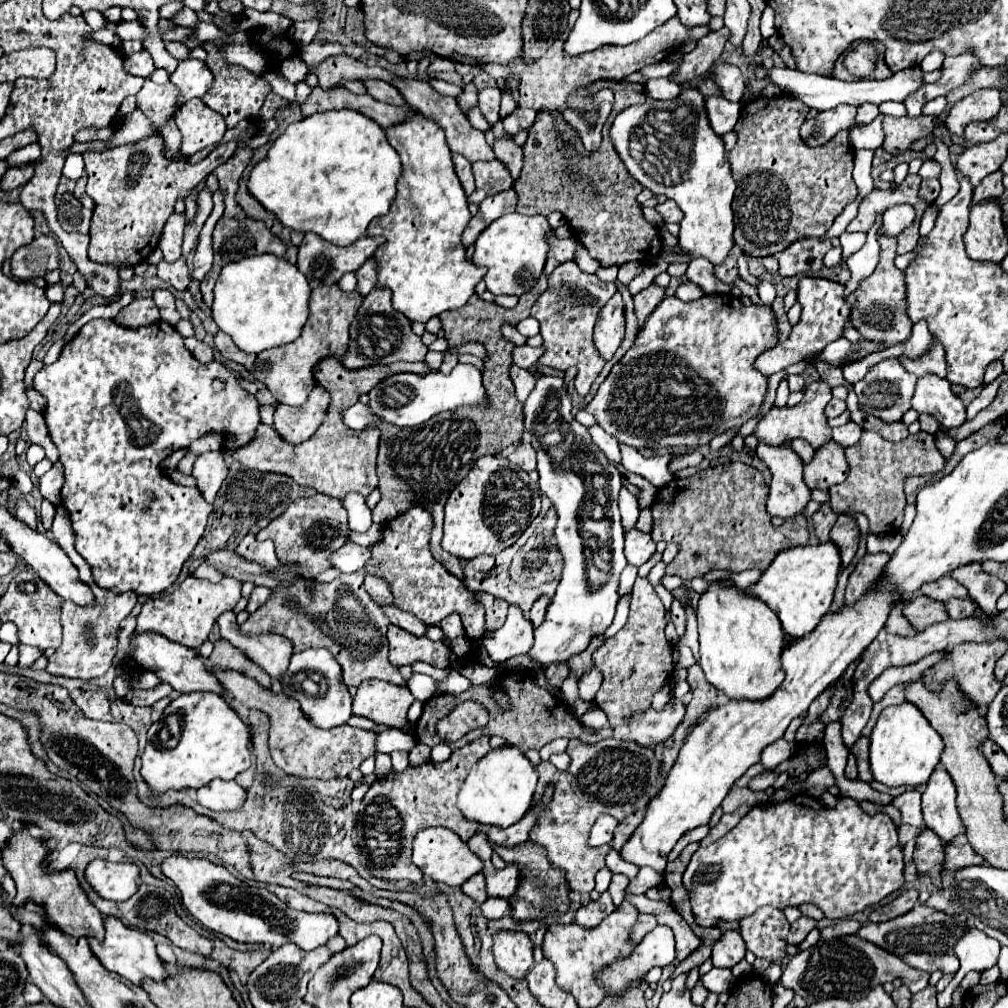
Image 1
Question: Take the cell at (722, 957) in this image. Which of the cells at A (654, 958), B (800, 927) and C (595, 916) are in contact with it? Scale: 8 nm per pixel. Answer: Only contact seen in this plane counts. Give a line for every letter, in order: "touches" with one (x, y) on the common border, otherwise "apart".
A: apart
B: apart
C: apart

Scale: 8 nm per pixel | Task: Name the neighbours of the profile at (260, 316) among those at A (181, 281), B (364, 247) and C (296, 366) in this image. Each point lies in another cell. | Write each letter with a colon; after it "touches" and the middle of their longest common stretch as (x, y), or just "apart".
A: apart
B: touches (303, 276)
C: touches (277, 345)

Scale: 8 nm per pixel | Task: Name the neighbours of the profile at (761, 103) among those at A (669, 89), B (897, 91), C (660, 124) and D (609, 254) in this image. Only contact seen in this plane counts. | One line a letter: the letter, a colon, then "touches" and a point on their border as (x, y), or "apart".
A: apart
B: touches (798, 99)
C: touches (732, 198)
D: apart

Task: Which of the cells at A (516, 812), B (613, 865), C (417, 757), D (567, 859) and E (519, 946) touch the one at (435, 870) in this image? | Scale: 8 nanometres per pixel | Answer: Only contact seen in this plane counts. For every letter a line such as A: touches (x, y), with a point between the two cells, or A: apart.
A: apart
B: apart
C: apart
D: apart
E: apart

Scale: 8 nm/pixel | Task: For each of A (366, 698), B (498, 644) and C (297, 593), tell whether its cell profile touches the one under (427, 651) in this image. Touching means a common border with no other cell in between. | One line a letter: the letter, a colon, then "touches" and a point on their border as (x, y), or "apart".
A: apart
B: apart
C: touches (387, 649)

